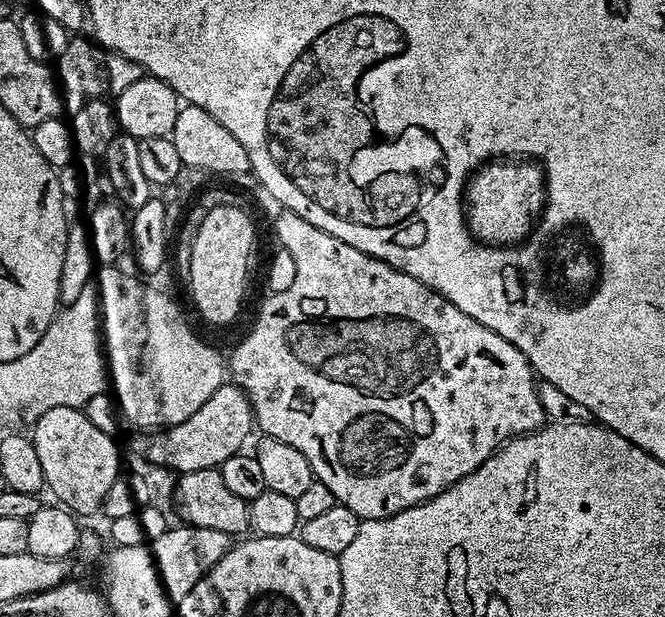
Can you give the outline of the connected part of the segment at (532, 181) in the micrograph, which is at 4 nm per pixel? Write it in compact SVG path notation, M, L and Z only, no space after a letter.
M501 158L479 168L472 176L476 179L476 184L472 184L472 196L466 201L468 224L476 228L476 232L480 232L484 240L512 240L512 236L520 236L520 232L524 232L528 224L539 220L546 199L544 170L539 164L523 158Z

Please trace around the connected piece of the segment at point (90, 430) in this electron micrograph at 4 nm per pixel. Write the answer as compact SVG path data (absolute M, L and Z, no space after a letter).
M54 406L46 410L31 428L30 439L34 442L34 450L38 450L38 462L42 462L47 491L52 491L60 499L57 501L77 517L99 513L110 486L114 486L122 474L117 441L102 434L81 409L70 406Z

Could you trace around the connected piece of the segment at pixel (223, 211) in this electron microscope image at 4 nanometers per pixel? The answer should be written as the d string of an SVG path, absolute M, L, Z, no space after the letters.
M214 206L206 214L198 234L194 234L190 266L186 273L188 284L192 287L192 300L196 308L212 324L228 324L240 312L240 303L244 300L244 283L248 280L248 259L252 256L252 243L256 240L256 228L247 216L247 211L238 206Z

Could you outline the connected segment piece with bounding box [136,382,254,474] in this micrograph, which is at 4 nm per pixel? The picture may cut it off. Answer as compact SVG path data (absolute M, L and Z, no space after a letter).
M225 382L218 390L214 390L214 394L210 394L210 398L206 398L206 402L202 402L202 406L196 413L186 418L186 422L178 422L163 430L152 430L147 434L140 434L136 440L136 452L142 459L149 460L160 468L173 468L176 474L219 468L222 462L226 462L226 458L237 455L243 449L240 447L247 442L251 432L254 432L254 417L248 395L235 382Z

